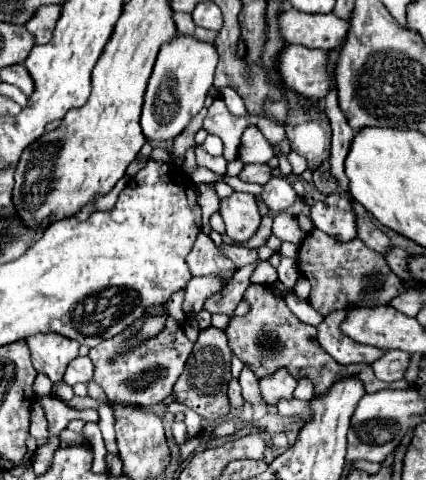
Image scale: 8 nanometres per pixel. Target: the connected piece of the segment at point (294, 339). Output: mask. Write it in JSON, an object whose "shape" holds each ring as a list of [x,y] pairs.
{"shape":[[[254,283],[250,285],[248,293],[244,293],[244,301],[250,305],[250,311],[244,317],[232,317],[230,325],[226,327],[228,343],[232,353],[246,363],[250,369],[254,369],[256,377],[264,377],[266,373],[274,371],[278,365],[290,369],[290,373],[300,379],[300,377],[310,377],[314,383],[314,393],[320,395],[324,393],[334,381],[354,373],[356,377],[362,379],[364,387],[368,393],[380,391],[380,389],[406,389],[408,381],[394,381],[394,383],[384,383],[380,381],[370,365],[338,365],[316,341],[316,329],[308,323],[302,323],[284,303],[284,299],[276,299],[272,295],[272,289],[268,285]]]}

